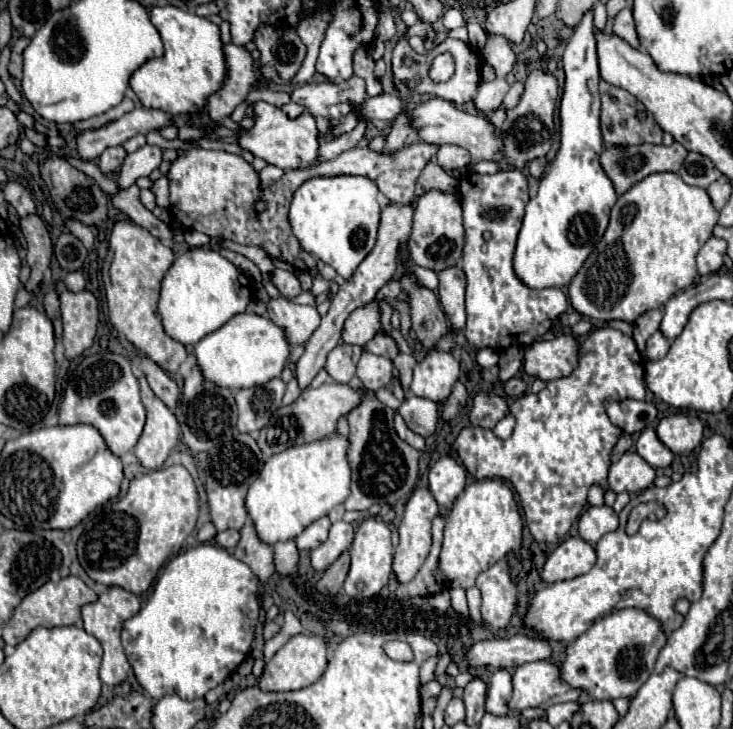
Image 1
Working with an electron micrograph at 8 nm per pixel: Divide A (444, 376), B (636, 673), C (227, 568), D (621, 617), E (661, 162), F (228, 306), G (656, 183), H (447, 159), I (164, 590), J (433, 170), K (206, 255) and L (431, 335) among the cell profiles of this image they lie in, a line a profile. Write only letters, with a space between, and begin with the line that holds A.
A
B D
C I
E
F K
G
H
J
L

